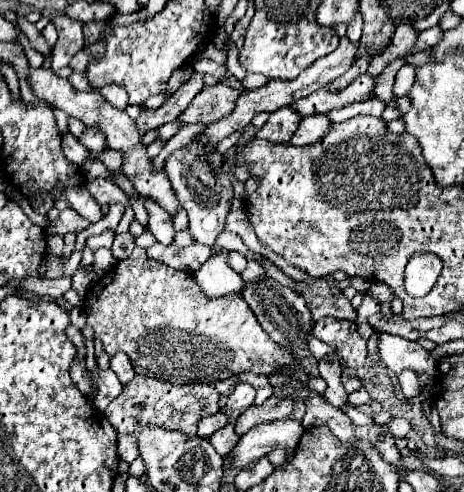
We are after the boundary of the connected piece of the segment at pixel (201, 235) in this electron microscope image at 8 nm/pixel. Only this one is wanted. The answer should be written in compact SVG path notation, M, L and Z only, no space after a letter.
M195 138L189 146L177 150L175 154L171 154L165 160L165 172L171 180L171 186L179 198L181 206L189 214L191 236L195 238L195 242L211 246L215 242L215 238L223 232L225 218L229 214L229 200L233 198L233 186L231 186L231 180L227 178L227 168L221 170L219 178L215 178L215 174L207 166L207 156L199 158L199 152L201 150L199 150L197 138Z

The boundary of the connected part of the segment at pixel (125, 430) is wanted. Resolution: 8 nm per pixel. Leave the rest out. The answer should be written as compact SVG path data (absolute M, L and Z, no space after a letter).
M137 374L123 392L105 408L105 418L113 424L119 434L139 434L147 426L163 426L165 430L179 430L189 438L197 436L197 422L205 416L219 412L219 392L213 384L191 382L191 384L171 384L151 376Z

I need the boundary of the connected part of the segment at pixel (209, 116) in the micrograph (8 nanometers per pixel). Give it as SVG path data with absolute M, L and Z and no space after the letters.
M225 84L205 86L191 100L191 104L183 110L183 114L179 114L177 120L181 124L195 124L195 122L211 124L211 122L217 122L217 120L225 118L235 108L235 100L237 100L239 94L241 94L241 90L229 88Z

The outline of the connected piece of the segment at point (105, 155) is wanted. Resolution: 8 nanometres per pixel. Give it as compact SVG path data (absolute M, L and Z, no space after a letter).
M105 149L99 159L109 171L119 170L123 163L123 153L113 149Z

